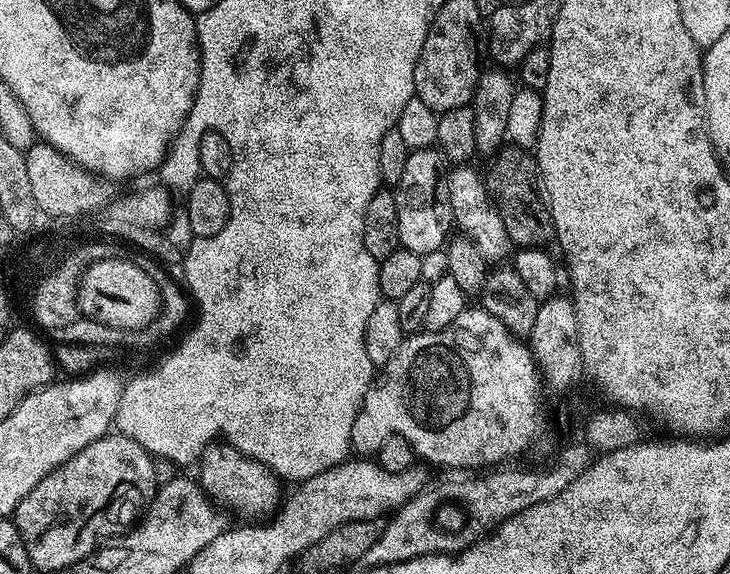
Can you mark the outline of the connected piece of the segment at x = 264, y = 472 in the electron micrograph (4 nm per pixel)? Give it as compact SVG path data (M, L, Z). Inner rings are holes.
M227 442L209 444L199 457L199 464L198 483L213 501L222 500L226 504L241 508L244 512L271 513L281 499L279 488L281 485L271 470L265 464L259 464L256 460L244 456L232 444Z

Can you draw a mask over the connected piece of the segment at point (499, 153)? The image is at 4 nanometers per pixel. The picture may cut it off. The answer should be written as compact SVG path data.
M501 146L495 149L492 161L488 164L488 172L483 173L484 184L488 188L488 199L498 210L502 218L502 226L506 226L506 234L510 234L513 245L520 248L535 248L547 245L547 240L553 239L552 215L548 212L547 203L542 195L541 185L538 183L538 169L533 153L524 148L508 148Z

